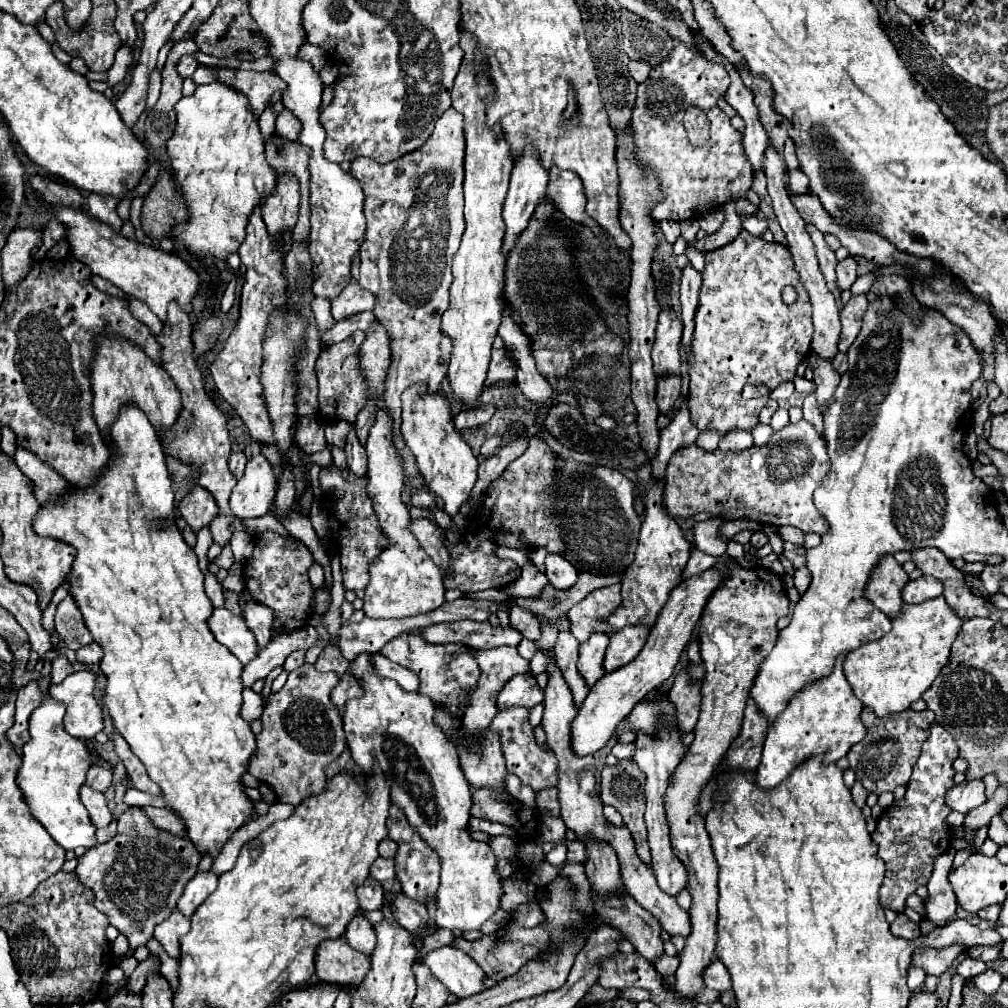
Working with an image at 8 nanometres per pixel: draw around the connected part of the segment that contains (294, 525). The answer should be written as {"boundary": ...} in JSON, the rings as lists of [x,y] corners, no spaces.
{"boundary":[[[290,510],[285,516],[278,518],[278,520],[294,538],[304,542],[312,552],[315,561],[324,569],[325,582],[327,583],[326,589],[331,591],[333,578],[330,557],[325,547],[320,544],[309,518]]]}

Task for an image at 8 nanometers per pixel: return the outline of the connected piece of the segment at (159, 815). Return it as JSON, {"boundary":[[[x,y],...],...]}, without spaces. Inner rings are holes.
{"boundary":[[[146,806],[146,808],[142,808],[142,810],[146,812],[146,816],[150,816],[150,820],[152,820],[158,828],[166,828],[166,830],[170,830],[172,834],[186,838],[184,822],[180,820],[180,816],[174,816],[176,812],[170,812],[168,808],[152,808],[152,806]]]}

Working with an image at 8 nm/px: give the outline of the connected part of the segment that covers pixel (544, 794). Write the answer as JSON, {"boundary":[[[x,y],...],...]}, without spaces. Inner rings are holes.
{"boundary":[[[546,788],[536,792],[536,808],[550,812],[552,816],[560,816],[560,804],[556,800],[556,788]]]}

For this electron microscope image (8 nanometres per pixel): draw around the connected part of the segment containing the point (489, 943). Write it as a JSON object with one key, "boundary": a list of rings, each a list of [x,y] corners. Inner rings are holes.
{"boundary":[[[514,922],[504,924],[502,928],[498,928],[494,934],[490,936],[482,936],[478,940],[466,940],[462,936],[456,936],[452,940],[452,946],[466,952],[474,962],[478,962],[478,966],[484,970],[484,974],[496,982],[506,980],[510,976],[514,976],[514,972],[518,972],[528,960],[536,958],[540,954],[540,950],[550,946],[550,930],[544,926],[538,928],[522,928]]]}

